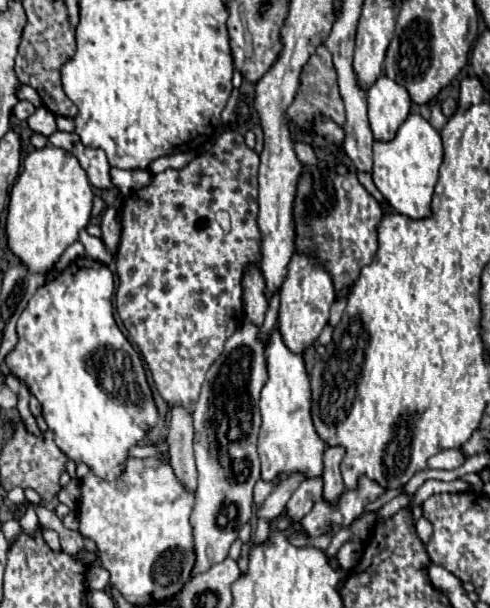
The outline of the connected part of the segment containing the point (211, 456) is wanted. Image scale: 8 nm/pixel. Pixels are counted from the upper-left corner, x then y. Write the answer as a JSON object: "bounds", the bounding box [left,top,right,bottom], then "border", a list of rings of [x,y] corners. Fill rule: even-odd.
{"bounds":[191,320,265,574],"border":[[[249,320],[243,322],[237,332],[225,342],[223,354],[213,362],[207,370],[205,382],[201,386],[201,396],[193,406],[193,426],[195,426],[195,464],[197,464],[197,492],[195,506],[191,514],[191,526],[195,536],[197,562],[193,574],[201,570],[209,570],[209,566],[227,558],[229,546],[237,540],[239,528],[249,522],[253,512],[253,486],[259,480],[259,456],[257,456],[257,434],[261,426],[259,414],[259,392],[265,384],[265,358],[263,358],[263,342],[257,342],[259,328]]]}

